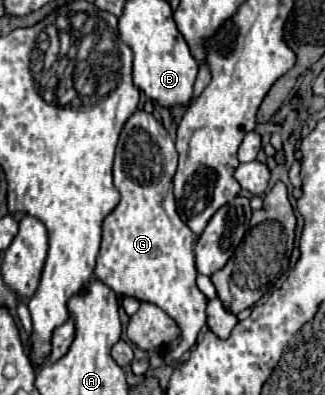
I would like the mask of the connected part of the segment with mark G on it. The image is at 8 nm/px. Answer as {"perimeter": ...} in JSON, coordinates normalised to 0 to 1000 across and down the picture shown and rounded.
{"perimeter":[[[418,278],[375,324],[357,370],[351,400],[351,471],[369,486],[369,516],[338,537],[320,557],[314,628],[295,668],[295,704],[345,729],[363,749],[418,754],[431,765],[462,765],[492,775],[560,835],[554,871],[505,901],[511,919],[538,916],[603,871],[603,851],[615,830],[634,820],[634,770],[640,754],[603,724],[603,668],[597,668],[597,592],[554,557],[542,532],[542,506],[529,491],[529,451],[542,441],[548,385],[535,375],[535,354],[511,334],[511,324],[455,284]]]}

